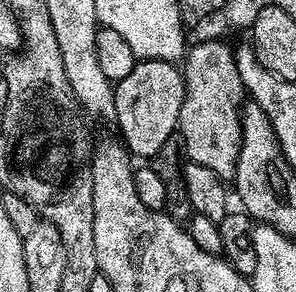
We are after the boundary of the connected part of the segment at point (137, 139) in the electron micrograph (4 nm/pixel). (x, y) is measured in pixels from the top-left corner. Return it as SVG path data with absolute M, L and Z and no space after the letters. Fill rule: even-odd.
M141 59L126 77L115 84L115 126L120 126L123 146L133 156L151 157L162 149L166 139L177 134L184 100L184 77L175 62L166 59Z

